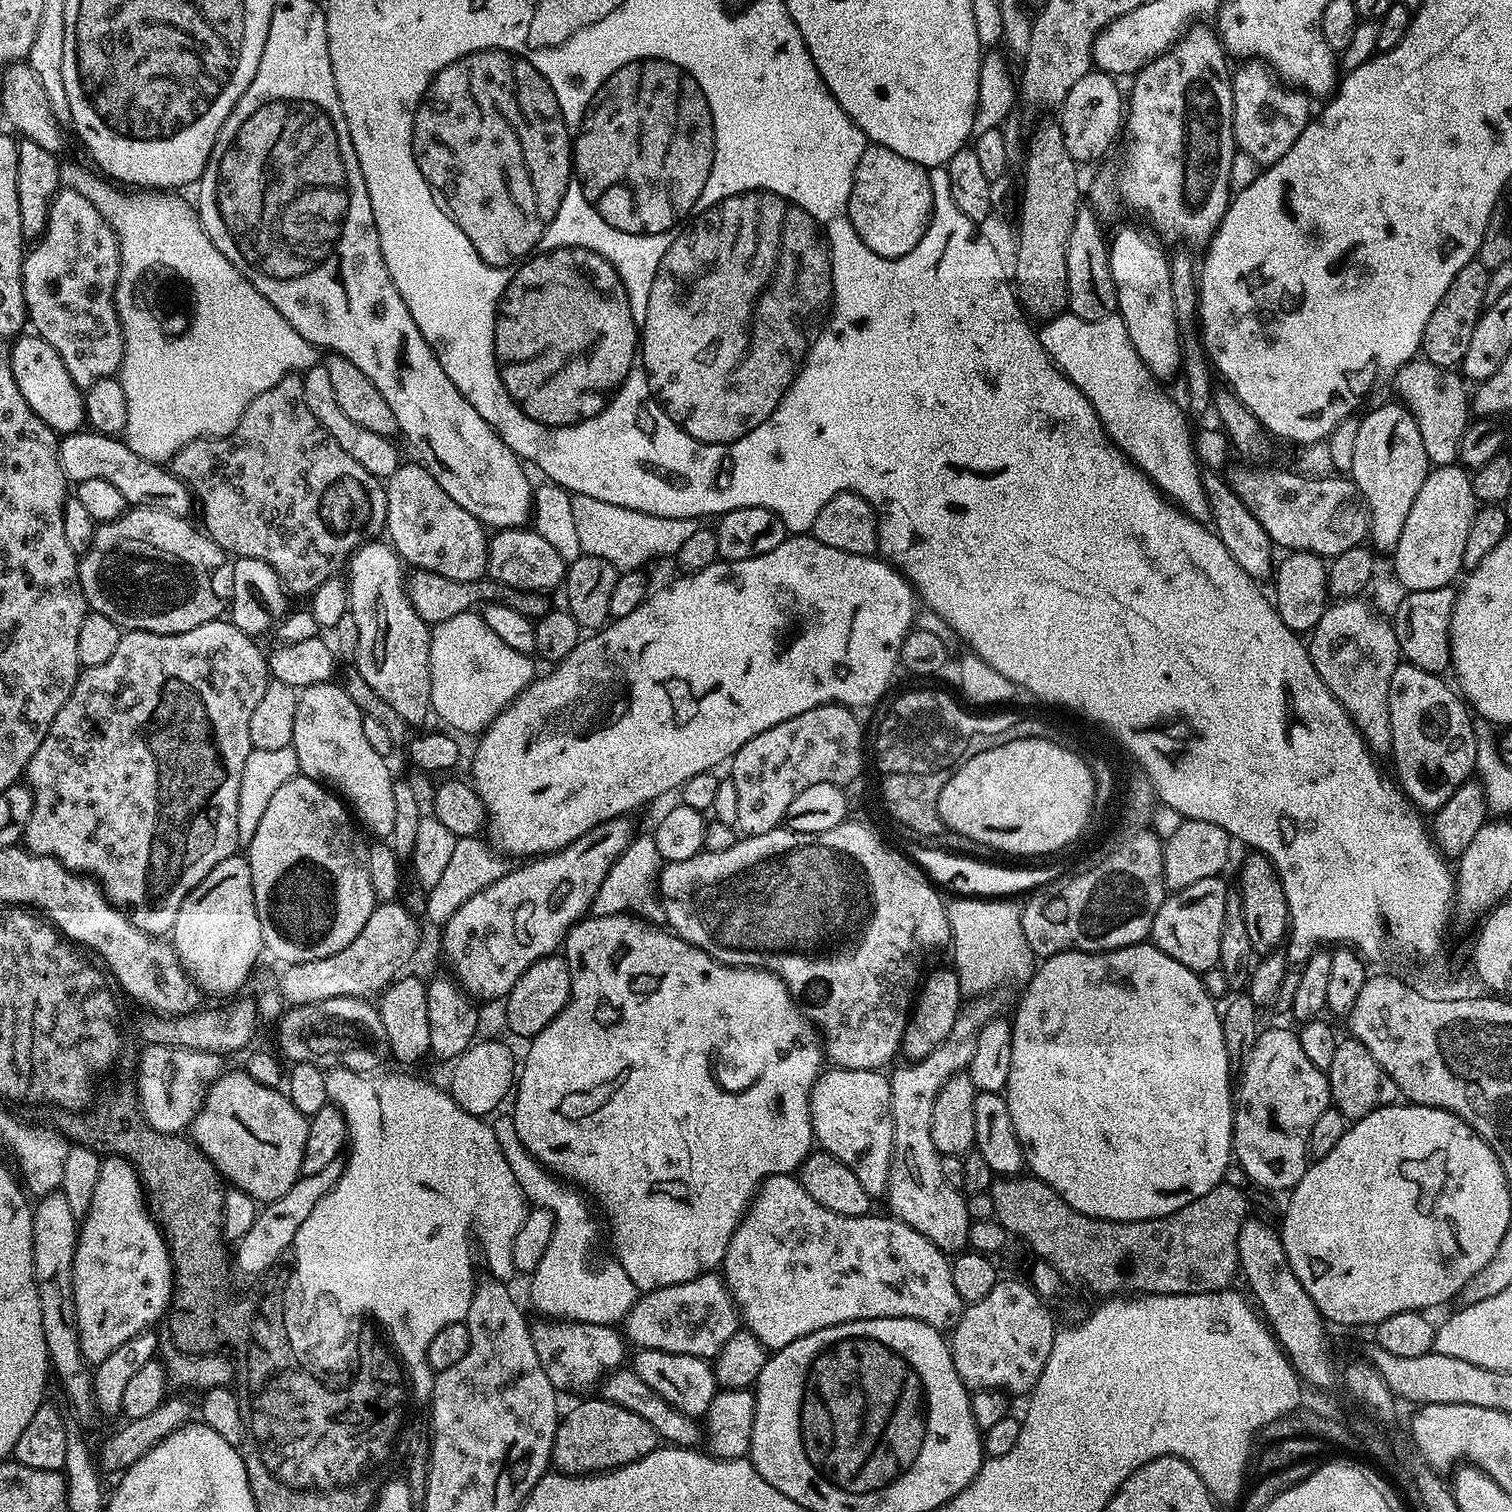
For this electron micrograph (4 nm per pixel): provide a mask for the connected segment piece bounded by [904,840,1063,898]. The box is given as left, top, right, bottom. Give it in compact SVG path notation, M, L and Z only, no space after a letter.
M912 840L904 846L904 852L913 863L923 869L925 875L935 885L944 886L954 891L952 893L955 895L964 898L1010 898L1044 884L1051 885L1063 877L1062 868L1058 864L1038 868L1012 868L922 846Z

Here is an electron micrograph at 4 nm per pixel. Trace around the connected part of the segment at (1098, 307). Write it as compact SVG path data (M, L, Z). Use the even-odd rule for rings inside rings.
M1081 207L1079 214L1074 218L1074 230L1070 230L1070 246L1066 246L1067 311L1087 320L1106 318L1117 311L1116 283L1110 274L1108 261L1110 244L1106 236L1104 240L1099 219L1101 220L1101 217L1091 207Z

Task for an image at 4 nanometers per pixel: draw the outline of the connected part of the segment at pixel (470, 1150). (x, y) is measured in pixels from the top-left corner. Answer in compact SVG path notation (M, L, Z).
M329 1068L324 1073L324 1081L326 1082L326 1094L328 1095L329 1101L336 1105L338 1110L342 1110L342 1114L346 1118L346 1126L348 1127L348 1138L350 1141L350 1147L346 1152L346 1159L344 1160L344 1173L338 1178L338 1182L332 1188L330 1194L326 1194L326 1198L322 1198L322 1202L318 1202L318 1206L314 1206L314 1210L310 1210L310 1218L306 1218L306 1222L302 1222L302 1226L298 1226L298 1234L296 1235L295 1250L297 1252L297 1260L295 1268L302 1273L302 1282L306 1282L307 1286L311 1289L319 1289L324 1292L330 1292L336 1295L336 1299L340 1300L340 1304L343 1304L344 1308L347 1308L348 1312L373 1312L376 1313L378 1317L378 1322L380 1323L381 1329L392 1338L390 1339L391 1345L394 1347L395 1353L399 1356L401 1363L404 1365L405 1371L407 1373L407 1379L410 1381L410 1392L417 1401L424 1400L427 1401L432 1395L432 1382L433 1377L428 1376L428 1360L430 1364L430 1342L434 1338L434 1334L438 1334L438 1330L442 1330L446 1326L451 1324L458 1324L469 1319L470 1313L472 1311L472 1295L474 1295L476 1286L478 1283L478 1276L476 1272L472 1269L472 1235L476 1235L480 1239L480 1248L484 1251L484 1260L488 1263L488 1268L493 1277L499 1281L508 1282L511 1276L514 1276L516 1272L516 1267L514 1266L514 1238L518 1238L518 1230L522 1230L522 1222L526 1222L530 1211L530 1205L527 1200L525 1200L522 1194L522 1186L518 1186L518 1178L514 1178L513 1161L510 1159L509 1153L504 1153L504 1148L500 1145L500 1140L496 1135L498 1135L497 1129L493 1127L487 1119L475 1116L472 1113L467 1113L466 1110L460 1109L458 1102L452 1097L448 1090L443 1087L435 1088L428 1080L419 1080L416 1076L396 1076L393 1080L372 1080L371 1075L361 1074L359 1072L351 1072L345 1068Z

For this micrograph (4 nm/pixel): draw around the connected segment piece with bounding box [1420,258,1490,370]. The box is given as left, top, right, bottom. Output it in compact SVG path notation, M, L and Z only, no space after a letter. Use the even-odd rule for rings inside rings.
M1479 258L1466 262L1466 266L1462 266L1462 270L1454 274L1454 282L1450 282L1450 290L1442 294L1442 302L1434 306L1434 314L1430 314L1430 322L1426 322L1426 330L1422 334L1420 343L1423 359L1429 360L1434 366L1449 370L1463 365L1466 350L1470 350L1470 338L1489 299L1489 275L1490 270Z

